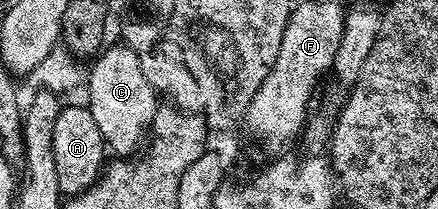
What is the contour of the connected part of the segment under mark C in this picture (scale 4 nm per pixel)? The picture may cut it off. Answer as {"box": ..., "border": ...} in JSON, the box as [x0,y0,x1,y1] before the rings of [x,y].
{"box":[86,45,158,157],"border":[[[127,45],[119,46],[105,46],[100,54],[95,56],[91,64],[92,72],[89,70],[86,75],[86,106],[98,124],[107,150],[116,157],[132,157],[141,150],[149,134],[152,119],[158,113],[158,92],[150,85],[134,49]]]}

